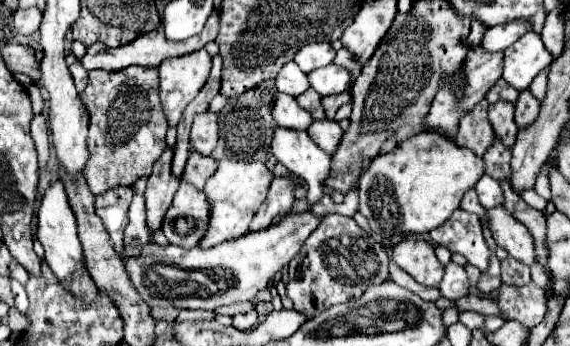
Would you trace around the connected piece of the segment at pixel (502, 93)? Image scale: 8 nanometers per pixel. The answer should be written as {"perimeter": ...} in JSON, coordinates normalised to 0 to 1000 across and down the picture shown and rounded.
{"perimeter":[[[875,228],[875,234],[861,251],[861,263],[854,269],[854,292],[858,292],[861,303],[872,298],[872,292],[893,292],[893,298],[904,298],[907,280],[911,280],[911,263],[900,257],[886,228]]]}

